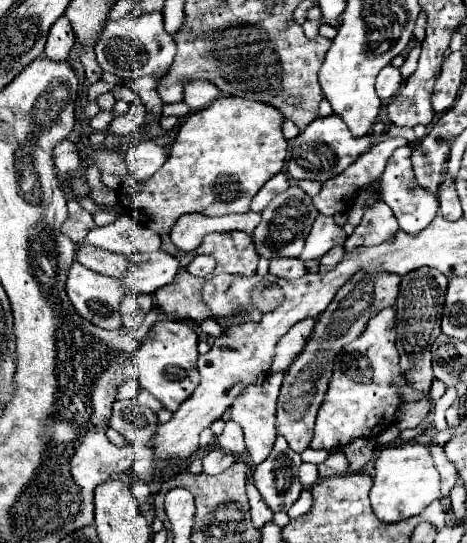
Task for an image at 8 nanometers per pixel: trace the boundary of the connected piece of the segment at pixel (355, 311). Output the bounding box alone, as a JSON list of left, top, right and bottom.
[276,273,400,453]

